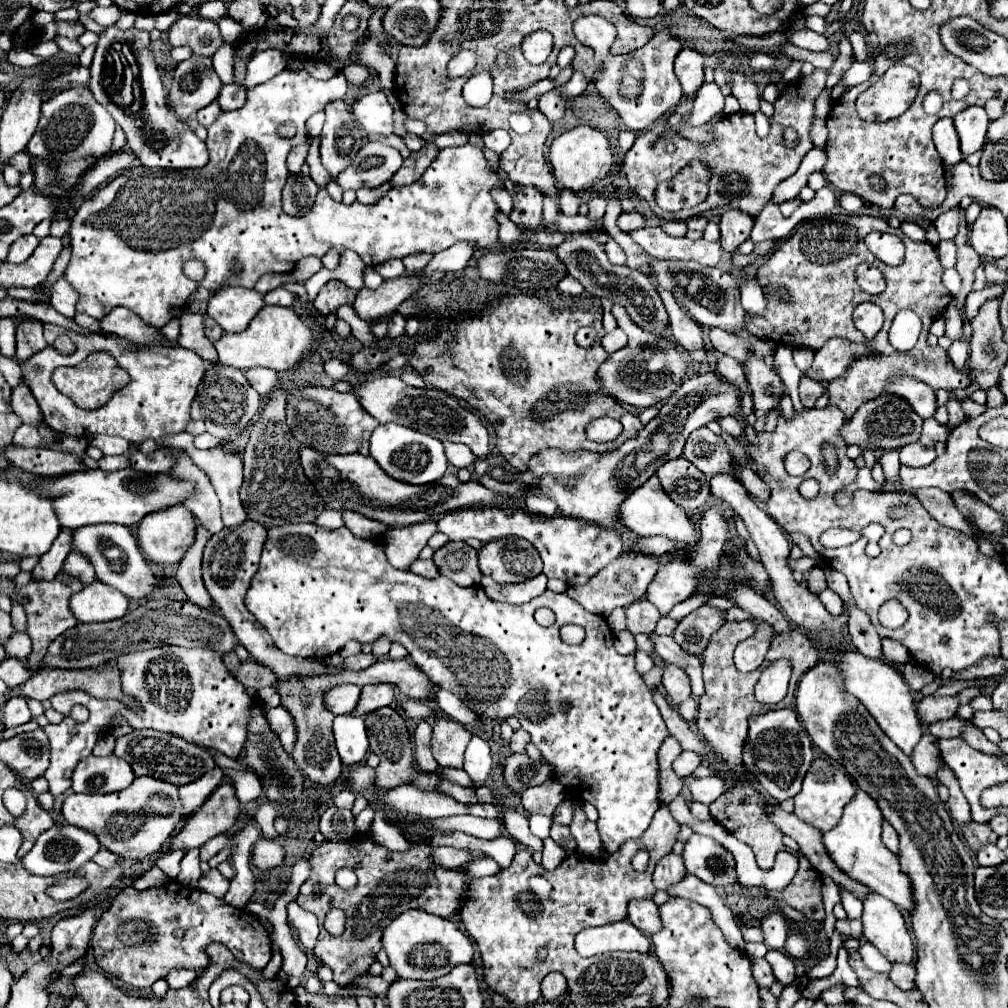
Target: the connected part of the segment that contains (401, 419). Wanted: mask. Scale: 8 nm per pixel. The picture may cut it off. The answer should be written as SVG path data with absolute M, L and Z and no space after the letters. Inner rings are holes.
M386 375L378 379L370 379L366 383L360 383L352 387L352 393L360 399L360 405L364 411L368 411L374 419L378 419L382 425L384 423L400 423L404 427L412 427L420 433L432 435L440 441L452 441L452 443L464 443L472 449L472 453L478 459L490 457L490 447L488 447L488 431L480 423L480 419L462 407L460 401L456 401L452 395L438 391L438 389L416 389L400 381L398 377Z

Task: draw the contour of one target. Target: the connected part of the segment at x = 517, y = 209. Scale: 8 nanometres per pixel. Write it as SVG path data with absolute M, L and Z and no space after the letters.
M516 185L516 201L508 215L512 223L522 223L526 229L538 229L542 225L542 193L532 185Z

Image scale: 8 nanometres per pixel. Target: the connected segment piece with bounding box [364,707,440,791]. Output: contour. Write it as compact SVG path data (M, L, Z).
M382 707L382 709L376 709L376 711L368 713L364 719L366 719L368 739L370 739L370 751L380 757L380 765L376 767L376 785L382 787L382 789L394 789L402 783L412 783L420 789L436 791L436 783L440 779L436 775L420 773L414 765L412 741L410 741L410 735L408 735L408 729L406 729L406 723L404 723L402 715L392 707Z

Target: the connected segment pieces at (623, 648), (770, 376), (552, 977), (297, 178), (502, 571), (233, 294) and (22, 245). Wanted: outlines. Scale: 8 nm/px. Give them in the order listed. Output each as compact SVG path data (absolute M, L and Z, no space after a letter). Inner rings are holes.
M620 631L616 633L614 637L614 647L620 655L630 655L636 651L636 641L634 641L634 635L630 631Z
M750 355L744 367L748 371L746 379L754 395L754 409L758 413L766 413L774 403L780 401L784 393L784 383L780 375L770 371L770 367L758 355Z
M548 973L542 981L542 999L552 1003L566 993L566 977L562 973Z
M290 175L282 191L282 207L288 215L306 215L316 199L318 187L308 175Z
M504 537L486 543L480 553L480 569L498 583L524 583L542 573L542 559L532 543Z
M222 287L208 301L208 315L226 331L240 333L264 307L264 299L254 289Z
M26 235L22 239L18 239L12 247L10 247L10 253L8 253L8 261L12 263L24 263L36 249L38 245L38 239L34 235Z

